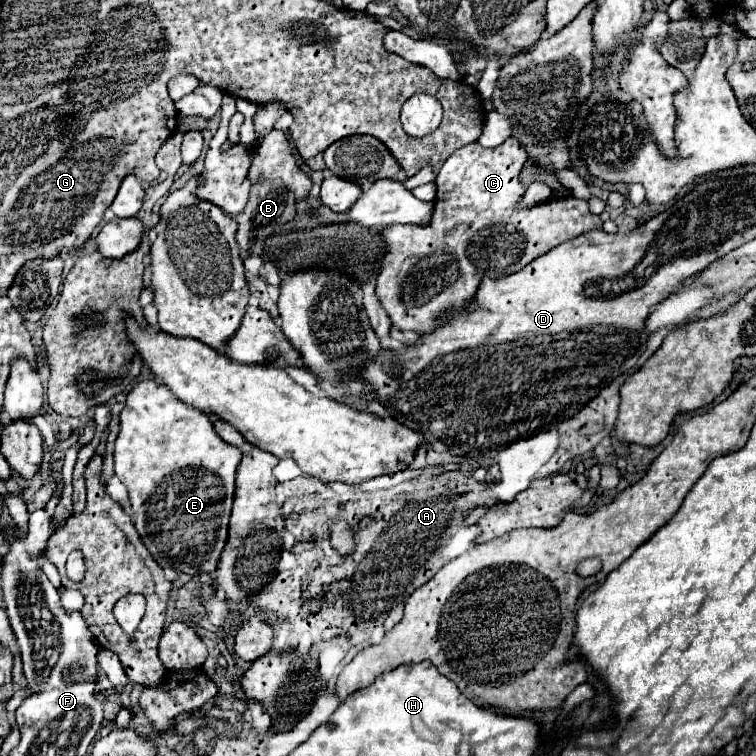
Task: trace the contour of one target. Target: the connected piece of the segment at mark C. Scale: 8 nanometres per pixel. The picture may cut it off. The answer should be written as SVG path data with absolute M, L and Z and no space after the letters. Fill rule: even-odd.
M514 137L496 149L486 149L480 143L466 145L446 159L436 176L437 193L430 225L394 225L380 231L386 253L382 259L382 273L378 275L376 293L396 329L428 333L440 325L446 311L462 311L472 301L482 277L490 275L498 279L512 275L556 245L590 229L602 229L602 221L598 215L590 213L588 201L576 197L550 199L534 207L518 209L526 193L526 187L520 181L520 171L526 161L526 151L522 151L522 145Z

